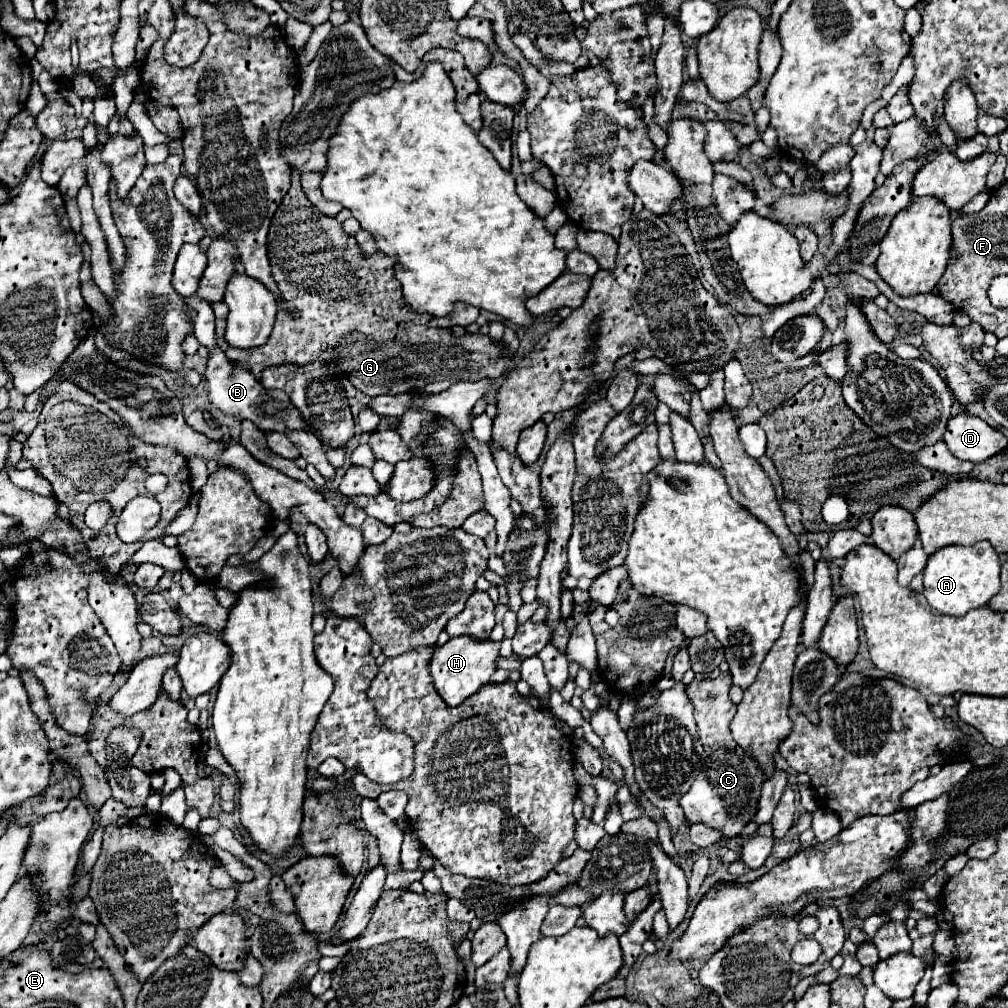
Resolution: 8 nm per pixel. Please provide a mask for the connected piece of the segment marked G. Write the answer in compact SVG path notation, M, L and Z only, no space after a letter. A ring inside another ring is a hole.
M291 173L291 189L283 197L269 229L269 259L273 261L273 277L287 303L295 305L301 317L287 313L277 313L277 321L267 345L255 351L227 353L235 363L247 363L255 379L261 379L261 371L269 365L297 363L305 365L315 359L327 363L337 363L337 369L347 375L347 379L365 395L399 395L409 391L419 393L441 393L459 381L479 381L497 379L511 369L511 357L497 357L501 353L501 343L493 343L487 335L463 335L453 337L449 329L431 329L427 325L417 325L413 321L401 321L397 315L377 315L375 311L375 289L389 287L391 273L395 273L395 259L383 253L365 257L355 241L349 237L337 219L323 215L305 197L299 173Z

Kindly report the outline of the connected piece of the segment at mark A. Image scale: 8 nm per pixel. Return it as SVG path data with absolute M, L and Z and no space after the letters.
M975 543L971 547L943 547L935 551L935 555L931 555L927 561L927 567L923 571L923 595L937 613L963 617L971 609L985 607L989 599L999 593L999 573L999 555L989 543Z

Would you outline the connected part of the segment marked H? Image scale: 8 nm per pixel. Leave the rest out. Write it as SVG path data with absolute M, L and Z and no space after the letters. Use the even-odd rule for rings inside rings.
M469 635L451 637L443 647L437 647L429 671L435 681L435 689L443 697L443 701L449 707L457 707L467 697L475 695L483 685L487 685L497 671L497 661L501 657L499 651L501 643L495 643L491 639L473 639Z

